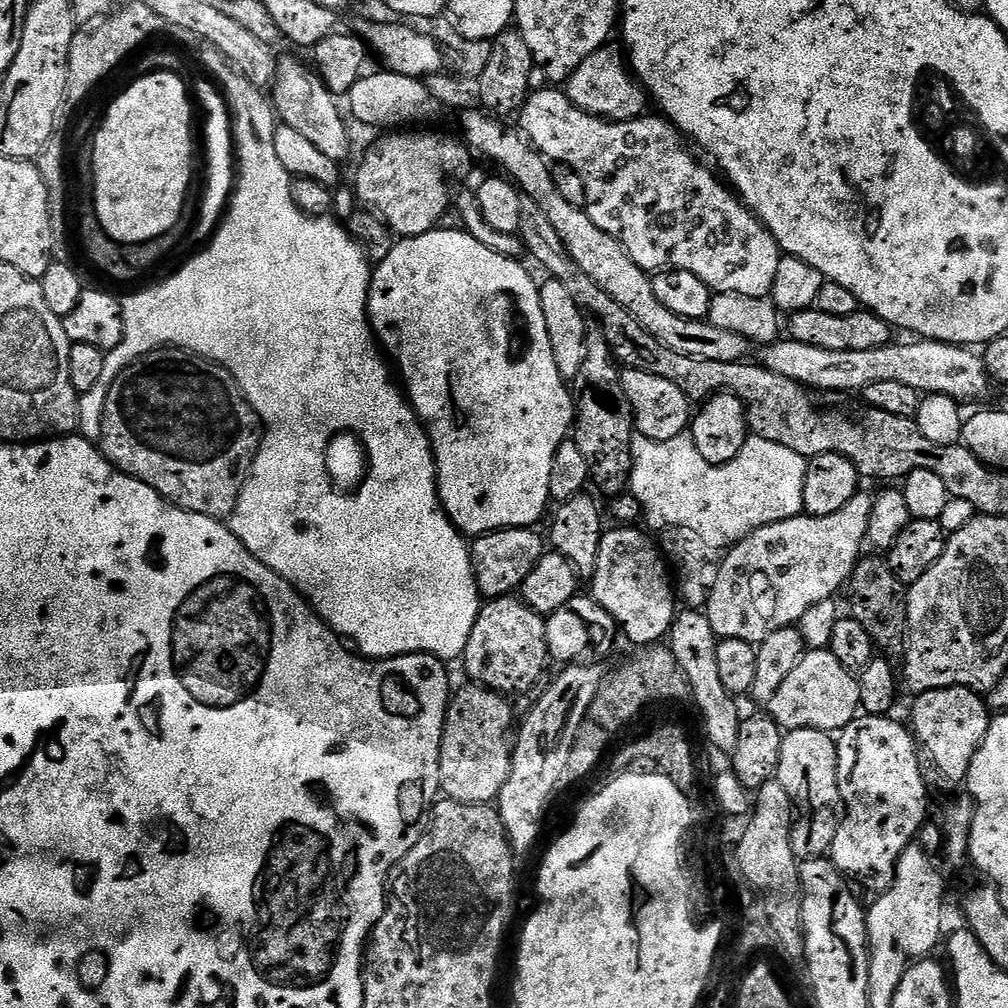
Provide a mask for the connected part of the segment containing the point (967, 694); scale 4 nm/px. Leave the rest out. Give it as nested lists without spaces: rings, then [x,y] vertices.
[[[939,688],[921,692],[913,700],[916,701],[912,704],[910,728],[923,755],[932,759],[942,779],[963,785],[968,779],[970,762],[974,762],[974,754],[978,754],[978,746],[982,746],[992,724],[985,697],[968,688]]]

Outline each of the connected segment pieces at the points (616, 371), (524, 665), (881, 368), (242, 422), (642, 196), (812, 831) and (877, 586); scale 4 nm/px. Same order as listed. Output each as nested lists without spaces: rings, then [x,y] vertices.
[[[599,330],[589,331],[588,353],[582,362],[582,370],[574,381],[574,439],[582,458],[586,458],[590,469],[590,480],[597,484],[608,498],[615,498],[628,488],[628,475],[632,473],[632,437],[634,435],[634,417],[632,404],[624,389],[621,365],[618,363],[603,334]]]
[[[516,594],[499,596],[481,607],[462,657],[468,680],[501,694],[528,692],[550,664],[546,620]]]
[[[791,338],[767,345],[762,363],[765,368],[820,394],[859,393],[870,382],[902,382],[915,392],[930,396],[949,396],[957,402],[980,400],[988,392],[988,365],[971,347],[944,344],[941,340],[913,339],[913,344],[893,342],[874,350],[818,350]]]
[[[171,346],[152,352],[150,355],[145,356],[143,360],[137,360],[135,364],[125,368],[123,374],[110,386],[108,397],[104,403],[104,410],[100,417],[98,447],[111,464],[116,465],[127,476],[133,476],[142,482],[146,482],[146,486],[153,488],[168,503],[177,504],[179,508],[184,508],[194,514],[206,514],[218,521],[231,517],[234,506],[238,506],[240,491],[245,480],[249,479],[256,462],[256,456],[260,453],[261,443],[262,425],[260,418],[253,410],[252,403],[244,397],[244,392],[240,389],[240,383],[230,375],[228,370],[220,364],[215,364],[213,360],[206,360],[203,356]]]
[[[544,88],[528,96],[518,113],[518,128],[541,156],[570,166],[570,170],[577,172],[582,182],[586,182],[586,211],[590,222],[594,222],[598,230],[606,230],[606,234],[618,238],[624,251],[634,258],[642,271],[655,274],[686,270],[702,278],[713,293],[771,297],[774,274],[778,274],[782,255],[779,242],[711,167],[708,169],[692,157],[693,149],[686,143],[685,136],[663,115],[655,115],[645,114],[636,120],[606,121],[574,106],[567,91]]]
[[[794,728],[784,732],[776,776],[782,786],[786,786],[786,794],[790,794],[792,849],[800,862],[823,857],[836,837],[838,809],[841,807],[836,745],[837,741],[831,732],[813,728]]]
[[[874,556],[861,557],[848,583],[851,617],[862,623],[873,645],[891,663],[903,661],[908,652],[908,596],[906,586],[894,577],[887,561]]]

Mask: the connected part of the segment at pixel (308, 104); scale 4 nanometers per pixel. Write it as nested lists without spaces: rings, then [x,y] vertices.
[[[281,59],[279,61],[274,87],[270,92],[270,99],[275,107],[276,115],[283,123],[290,125],[294,130],[298,130],[298,134],[304,135],[309,142],[314,142],[314,146],[318,146],[318,150],[322,150],[322,154],[326,154],[326,158],[344,162],[348,156],[348,151],[352,148],[351,142],[348,141],[348,128],[344,125],[345,113],[342,108],[342,113],[340,113],[340,108],[336,105],[339,104],[337,97],[333,96],[331,90],[320,81],[315,71],[307,63],[305,64],[300,60]]]

